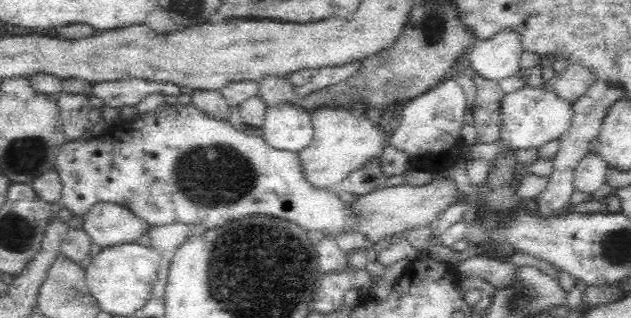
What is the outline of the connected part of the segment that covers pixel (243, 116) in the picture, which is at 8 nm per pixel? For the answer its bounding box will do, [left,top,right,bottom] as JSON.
[227,95,266,136]

